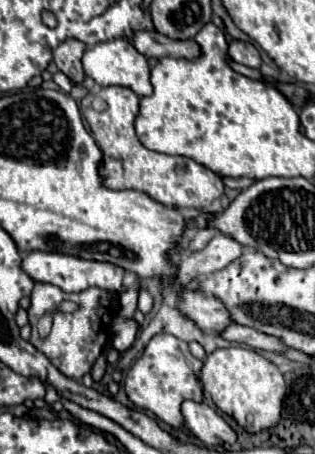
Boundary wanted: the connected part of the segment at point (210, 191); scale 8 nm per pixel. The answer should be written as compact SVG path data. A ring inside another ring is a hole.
M105 86L97 94L105 100L107 108L103 112L95 112L91 108L93 94L87 94L79 108L89 122L93 138L99 142L103 150L103 166L101 176L107 188L115 190L139 190L155 198L165 206L181 206L181 208L207 208L223 194L223 178L209 168L197 164L185 156L169 156L159 152L149 152L135 134L135 116L139 112L139 96L131 88L123 86Z

